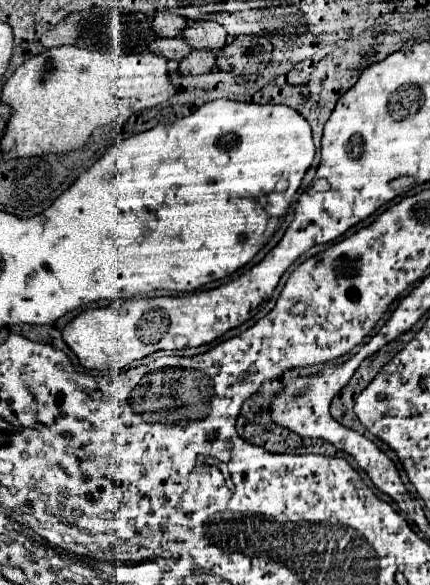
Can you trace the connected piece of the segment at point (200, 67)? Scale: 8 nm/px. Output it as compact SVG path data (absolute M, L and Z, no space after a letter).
M192 50L178 68L178 74L204 74L210 72L216 62L216 52L212 50Z

